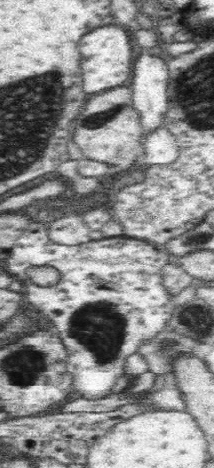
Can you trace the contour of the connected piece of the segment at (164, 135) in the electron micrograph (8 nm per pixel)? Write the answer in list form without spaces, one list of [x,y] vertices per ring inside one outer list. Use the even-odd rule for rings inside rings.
[[[165,127],[151,133],[144,142],[144,162],[150,166],[173,164],[180,155],[173,135]]]

